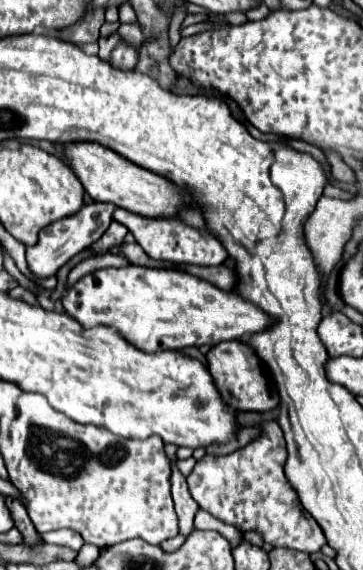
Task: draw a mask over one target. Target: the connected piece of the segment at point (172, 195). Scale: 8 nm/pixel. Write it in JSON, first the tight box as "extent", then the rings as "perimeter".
{"extent":[64,143,184,217],"perimeter":[[[68,143],[64,145],[64,155],[70,161],[72,171],[78,175],[78,181],[84,185],[84,191],[94,201],[108,201],[146,217],[172,217],[178,213],[178,207],[184,205],[170,181],[160,175],[152,175],[98,143]]]}

